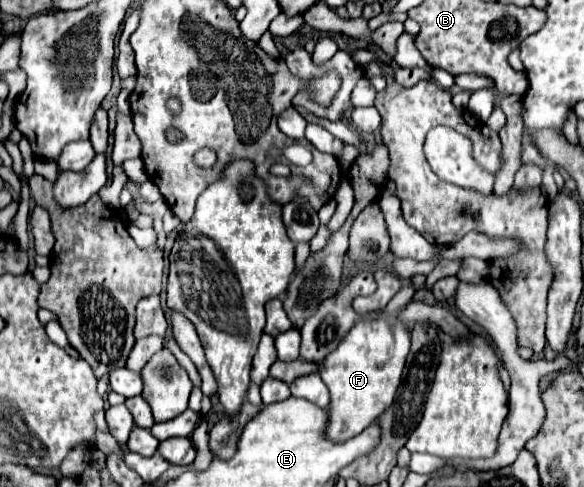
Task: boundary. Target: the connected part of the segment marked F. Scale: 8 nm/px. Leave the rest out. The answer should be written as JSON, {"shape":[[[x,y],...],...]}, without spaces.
{"shape":[[[382,315],[376,321],[360,321],[348,331],[336,351],[326,355],[320,369],[320,377],[330,391],[330,417],[324,437],[336,443],[348,441],[372,425],[392,405],[408,351],[410,331],[396,319],[396,315]]]}

